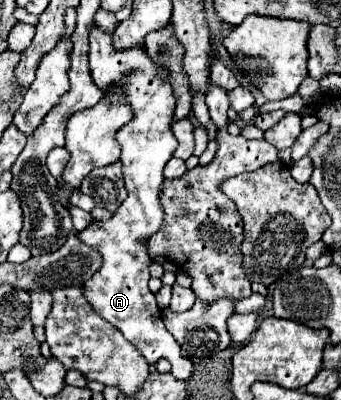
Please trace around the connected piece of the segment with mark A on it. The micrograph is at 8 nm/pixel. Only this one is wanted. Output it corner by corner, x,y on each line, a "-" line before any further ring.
101,28
91,30
89,34
91,50
91,76
93,82
107,90
111,82
125,82
125,92
133,106
135,118
117,132
117,142
121,144
121,164
123,178
129,198
119,206
119,210
103,222
91,222
85,230
77,234
81,242
93,246
101,254
101,268
83,284
83,294
89,300
91,308
109,324
119,328
123,336
137,346
147,364
155,364
165,358
173,366
175,378
189,378
191,360
181,356
181,346
167,332
155,296
147,288
149,264
153,262
145,250
143,240
153,236
163,224
163,206
161,206
161,186
163,186
163,168
177,148
177,140
171,134
171,118
175,110
175,96
171,84
167,82
167,72
159,66
153,66
145,50
113,50
111,34

